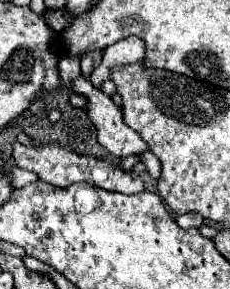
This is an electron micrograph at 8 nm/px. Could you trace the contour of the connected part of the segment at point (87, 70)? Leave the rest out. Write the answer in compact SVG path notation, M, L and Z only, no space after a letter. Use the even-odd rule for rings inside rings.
M87 51L81 55L81 71L83 71L83 77L89 77L91 79L91 73L93 69L101 63L101 51Z

